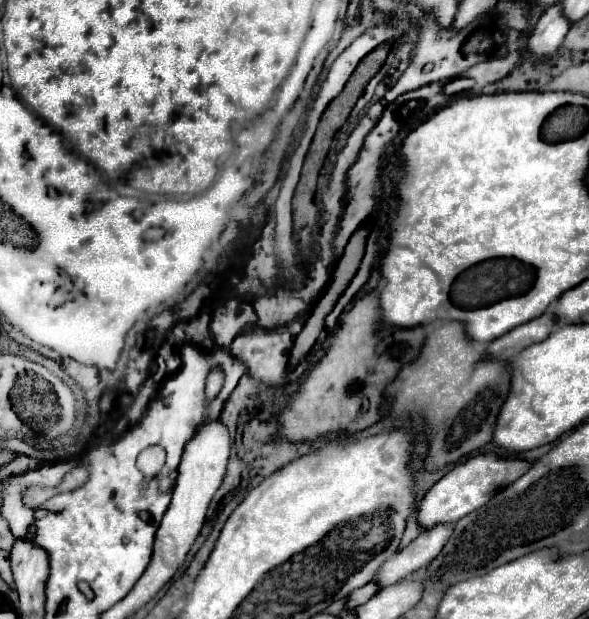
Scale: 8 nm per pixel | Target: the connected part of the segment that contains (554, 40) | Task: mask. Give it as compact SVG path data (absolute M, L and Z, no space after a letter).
M557 2L545 10L535 30L527 38L527 46L535 56L551 56L563 44L563 38L569 28L571 22L565 18L561 2Z

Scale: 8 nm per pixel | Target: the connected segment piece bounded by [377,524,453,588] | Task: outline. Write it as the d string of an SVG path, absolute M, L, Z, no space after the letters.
M435 524L433 528L421 532L407 548L397 552L397 556L389 558L381 566L381 572L377 574L381 588L407 578L413 572L417 572L421 566L429 564L441 552L451 534L453 534L451 524Z

